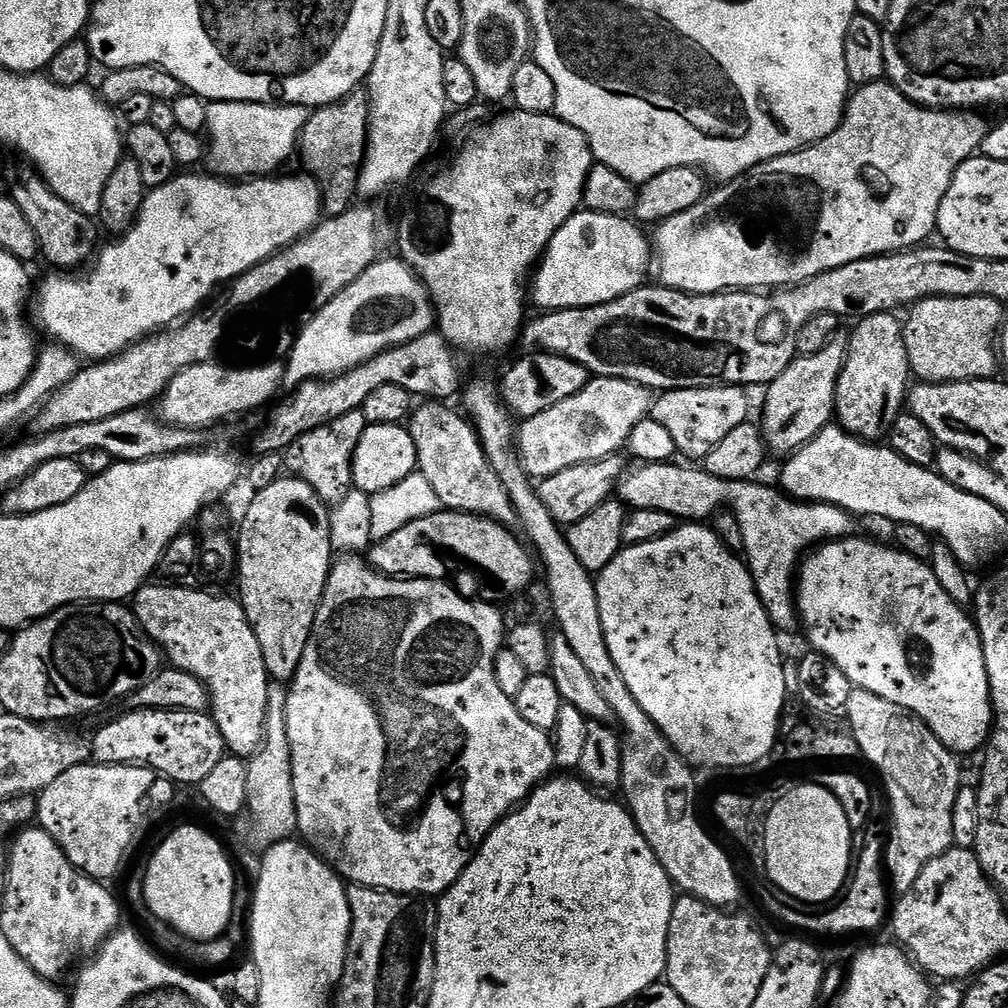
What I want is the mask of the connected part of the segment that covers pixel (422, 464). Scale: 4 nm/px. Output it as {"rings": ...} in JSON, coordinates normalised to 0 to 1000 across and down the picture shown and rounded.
{"rings":[[[421,399],[407,414],[407,428],[413,443],[413,458],[423,478],[431,482],[438,501],[450,508],[465,508],[471,512],[483,512],[500,523],[511,525],[516,515],[502,490],[502,482],[486,462],[472,426],[455,408],[444,405],[440,399]]]}

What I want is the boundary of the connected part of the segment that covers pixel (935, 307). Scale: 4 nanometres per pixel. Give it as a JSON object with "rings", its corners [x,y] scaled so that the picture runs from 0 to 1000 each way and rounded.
{"rings":[[[924,294],[904,303],[901,318],[895,321],[904,372],[918,381],[985,376],[989,372],[990,330],[997,320],[996,306],[993,299],[977,294]]]}

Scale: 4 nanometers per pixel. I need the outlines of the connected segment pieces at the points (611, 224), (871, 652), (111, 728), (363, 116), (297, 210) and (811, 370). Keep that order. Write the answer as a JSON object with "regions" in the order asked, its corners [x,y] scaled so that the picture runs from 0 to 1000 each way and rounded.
{"regions":[[[[572,208],[550,232],[527,275],[527,301],[529,298],[536,308],[584,306],[636,285],[639,273],[645,270],[645,238],[634,221],[624,218]]],[[[846,530],[822,536],[797,553],[788,586],[792,615],[806,638],[805,646],[823,653],[846,681],[903,704],[945,747],[975,743],[986,711],[978,653],[967,614],[935,585],[918,557],[884,543],[876,544]]],[[[148,702],[127,704],[124,710],[103,718],[96,724],[95,730],[90,731],[91,754],[97,758],[137,758],[141,762],[151,762],[160,771],[166,772],[176,779],[197,778],[220,756],[224,749],[222,733],[216,720],[206,706],[162,706]]],[[[361,89],[348,91],[338,99],[322,103],[307,114],[306,121],[296,144],[296,155],[302,158],[307,172],[329,171],[329,207],[330,211],[344,210],[350,201],[353,190],[355,168],[361,162],[361,152],[365,150],[365,92]]],[[[176,173],[161,186],[150,188],[144,193],[143,203],[131,225],[112,237],[115,238],[112,242],[98,247],[89,265],[83,268],[88,270],[80,269],[80,274],[75,275],[75,272],[56,268],[51,271],[53,274],[46,275],[40,287],[37,290],[35,287],[34,301],[30,306],[31,313],[32,310],[36,313],[35,324],[40,324],[49,333],[49,338],[63,341],[84,358],[107,357],[136,337],[166,327],[191,313],[217,282],[225,283],[256,260],[306,233],[319,217],[317,187],[310,180],[313,178],[309,174],[282,175],[279,179],[250,177],[245,181],[205,174]]],[[[830,335],[808,351],[791,352],[786,361],[780,363],[780,367],[776,367],[776,371],[772,371],[766,381],[761,382],[762,394],[758,397],[756,428],[758,438],[767,449],[791,448],[814,427],[822,424],[829,403],[831,375],[835,371],[840,354],[841,337]]]]}

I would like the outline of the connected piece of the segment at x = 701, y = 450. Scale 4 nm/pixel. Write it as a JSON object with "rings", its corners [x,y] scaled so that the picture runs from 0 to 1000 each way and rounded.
{"rings":[[[709,381],[703,385],[664,385],[648,396],[645,416],[653,419],[669,437],[675,452],[694,458],[724,431],[724,427],[743,420],[742,393],[737,384],[728,381]]]}

